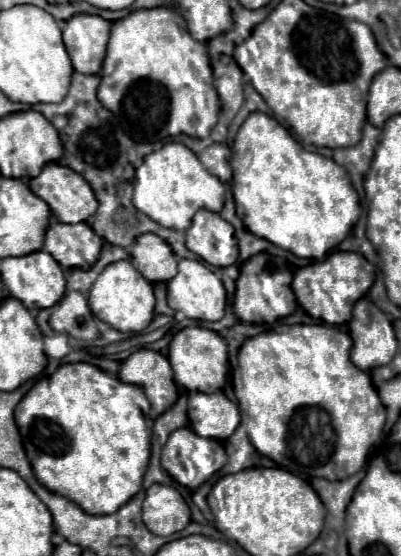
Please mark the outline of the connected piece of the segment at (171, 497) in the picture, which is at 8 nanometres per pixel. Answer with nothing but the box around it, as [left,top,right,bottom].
[142,484,190,536]

